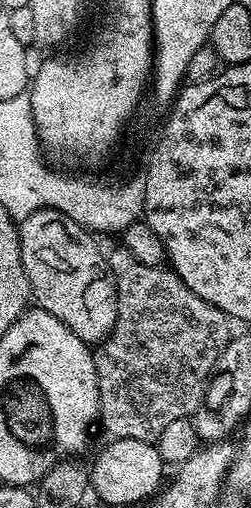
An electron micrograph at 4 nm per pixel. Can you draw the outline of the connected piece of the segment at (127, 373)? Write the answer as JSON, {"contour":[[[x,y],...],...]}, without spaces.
{"contour":[[[123,247],[109,251],[106,261],[116,287],[116,319],[115,327],[93,354],[101,404],[99,425],[110,433],[110,438],[153,443],[169,423],[192,418],[198,412],[196,409],[202,408],[206,385],[217,367],[219,355],[231,340],[231,321],[225,313],[191,291],[181,277],[166,266],[139,263],[139,259]]]}

